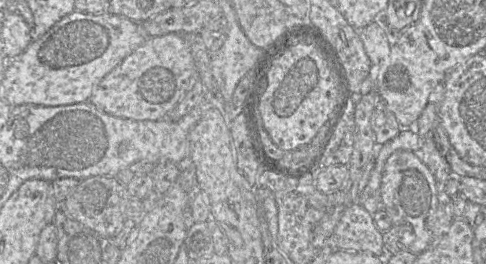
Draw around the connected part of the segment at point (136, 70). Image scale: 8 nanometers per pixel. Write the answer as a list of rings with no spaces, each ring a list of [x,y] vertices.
[[[168,33],[150,37],[100,80],[88,101],[116,117],[160,120],[193,86],[194,74],[196,66],[184,34]]]

